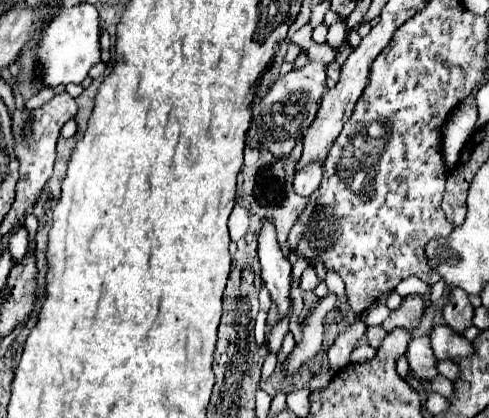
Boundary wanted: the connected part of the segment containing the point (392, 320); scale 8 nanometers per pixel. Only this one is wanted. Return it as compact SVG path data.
M405 296L401 306L391 310L391 314L387 316L387 320L383 322L383 328L387 332L391 332L397 326L415 330L419 326L419 320L423 316L423 298L421 296Z

